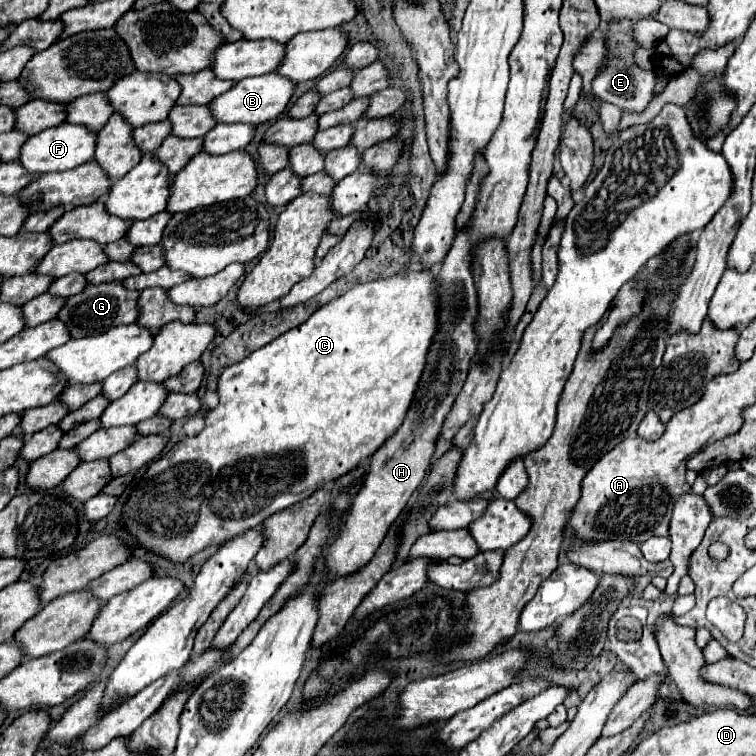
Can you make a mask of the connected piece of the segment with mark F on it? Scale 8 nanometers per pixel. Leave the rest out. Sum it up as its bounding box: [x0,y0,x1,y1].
[20,124,96,174]

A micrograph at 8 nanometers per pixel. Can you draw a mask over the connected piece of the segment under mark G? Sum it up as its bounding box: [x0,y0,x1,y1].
[58,282,140,338]

